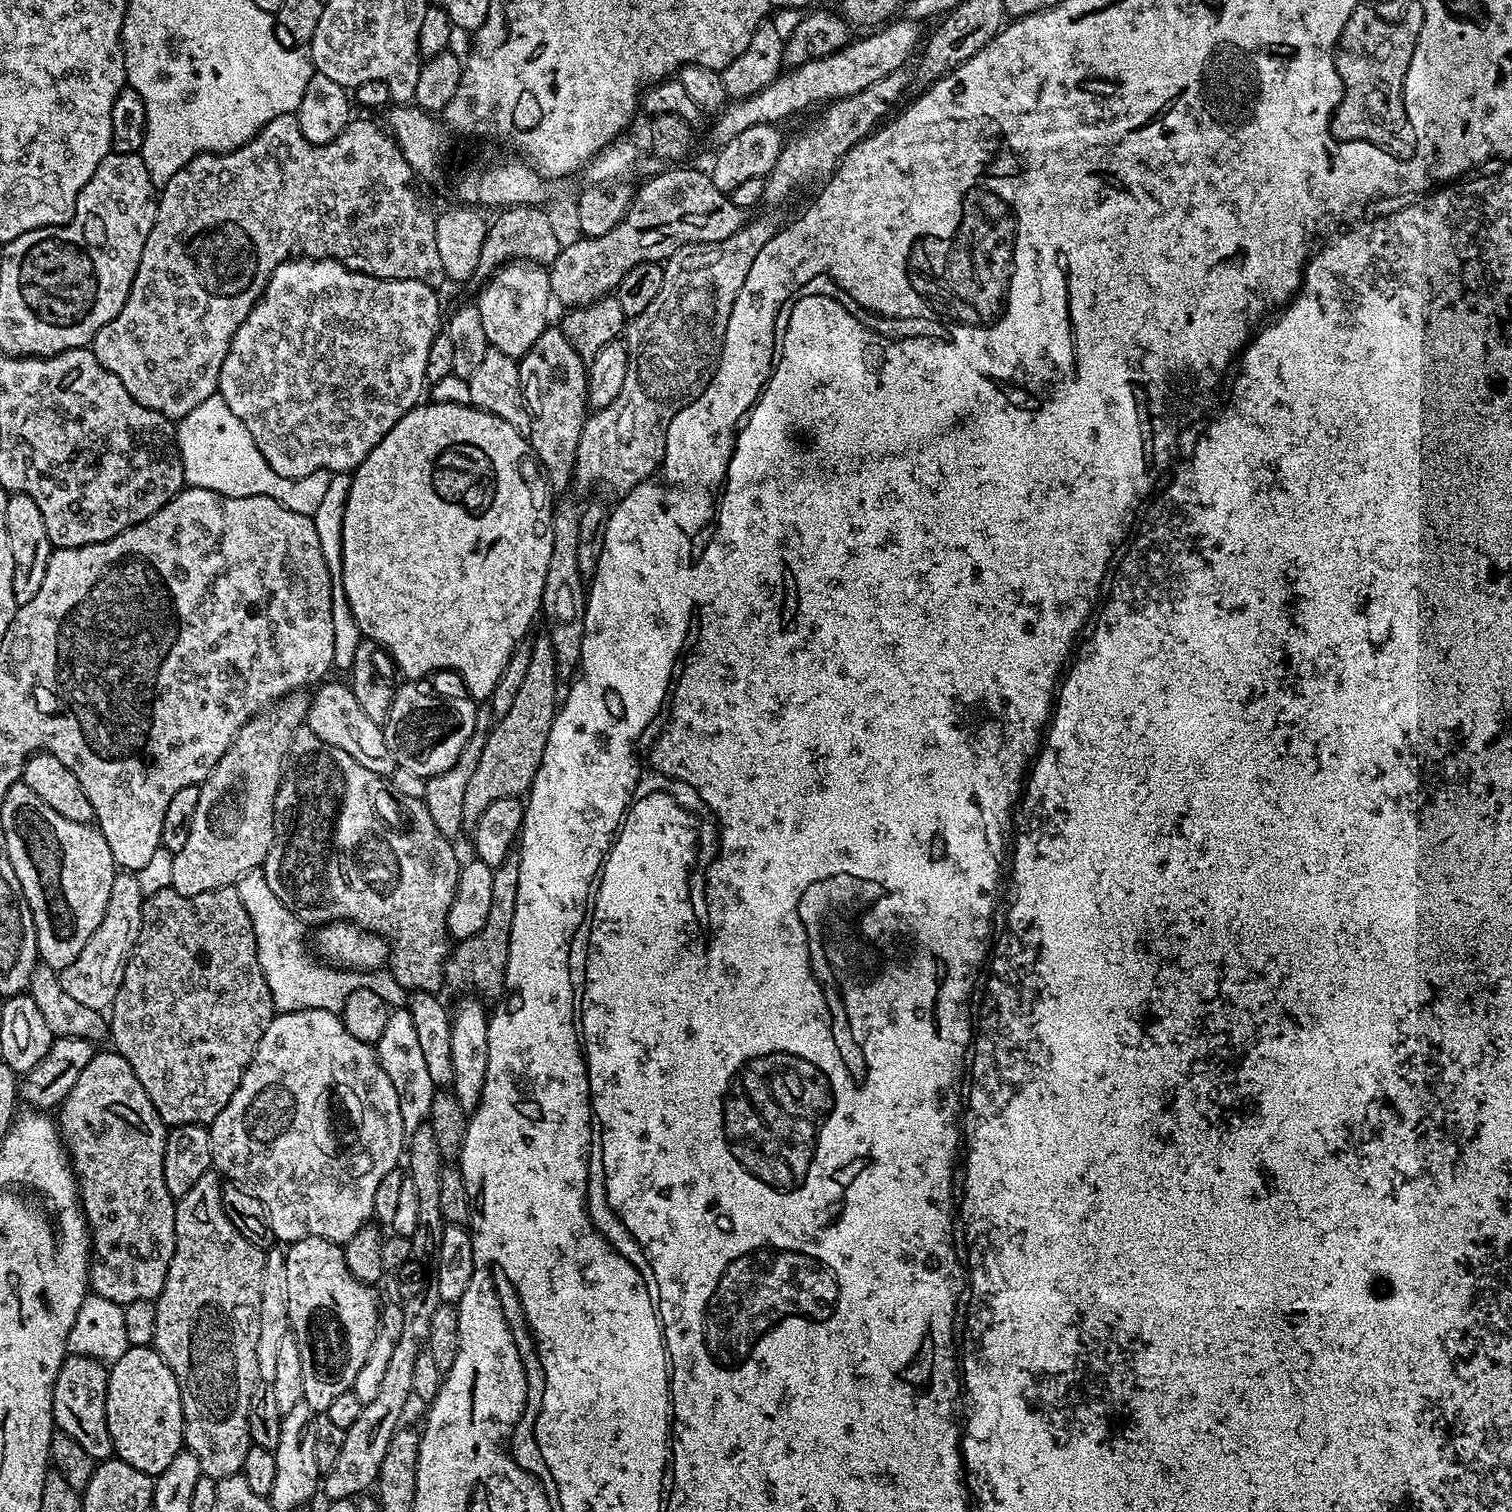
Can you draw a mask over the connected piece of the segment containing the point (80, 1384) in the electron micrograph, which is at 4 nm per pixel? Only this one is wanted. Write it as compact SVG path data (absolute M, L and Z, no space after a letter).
M65 1355L52 1387L52 1422L59 1431L70 1434L86 1454L94 1458L113 1455L110 1430L106 1426L106 1390L109 1369L105 1361L89 1356Z

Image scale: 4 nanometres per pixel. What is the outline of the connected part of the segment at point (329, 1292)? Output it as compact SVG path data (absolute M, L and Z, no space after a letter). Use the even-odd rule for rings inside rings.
M307 1236L301 1240L296 1240L293 1244L287 1245L284 1253L284 1261L286 1262L286 1298L288 1299L288 1327L291 1335L297 1339L298 1354L302 1362L302 1379L304 1390L303 1401L309 1405L313 1413L327 1413L330 1402L334 1402L334 1398L338 1398L338 1394L349 1391L351 1389L354 1378L358 1378L358 1370L362 1370L362 1362L366 1362L366 1354L370 1354L370 1346L375 1342L380 1329L380 1311L381 1301L376 1301L376 1296L371 1287L362 1282L358 1282L358 1278L354 1278L354 1274L350 1274L350 1270L346 1266L346 1258L344 1257L344 1249L341 1245L330 1242L326 1238L318 1238L317 1236ZM318 1306L328 1306L332 1310L338 1310L340 1320L346 1328L348 1334L348 1344L350 1344L350 1360L348 1366L344 1368L342 1376L334 1376L330 1372L330 1366L322 1358L322 1344L315 1344L310 1338L308 1332L312 1332L310 1322L308 1320L318 1320L316 1314L320 1314Z

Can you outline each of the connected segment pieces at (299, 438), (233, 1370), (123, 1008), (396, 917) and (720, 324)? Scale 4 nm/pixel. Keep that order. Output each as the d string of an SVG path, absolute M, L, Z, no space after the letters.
M289 258L289 259L287 259L287 260L285 260L285 261L284 261L284 263L282 263L282 264L280 264L280 265L279 265L279 266L278 266L278 267L277 267L277 268L276 268L276 269L275 269L275 270L274 270L274 274L273 274L273 275L272 275L272 277L270 277L270 279L268 279L268 285L266 285L266 286L265 286L265 288L264 288L264 292L263 292L263 294L261 294L261 295L260 295L260 300L259 300L259 302L258 302L258 303L257 303L257 304L256 304L256 305L254 305L254 306L253 306L253 307L252 307L252 309L251 309L251 310L250 310L250 314L246 314L246 318L245 318L245 319L244 319L244 321L242 321L242 322L241 322L241 324L240 324L240 325L239 325L239 326L238 326L238 330L237 330L237 331L236 331L236 333L235 333L235 334L234 334L234 338L233 338L233 339L232 339L232 341L231 341L231 342L230 342L230 346L229 346L229 347L228 347L228 353L227 353L227 354L226 354L226 358L225 358L225 359L224 359L224 361L223 361L223 362L222 362L222 370L221 370L221 371L220 371L220 387L219 387L219 389L218 389L218 394L219 394L219 396L221 396L221 397L222 397L222 398L223 398L223 400L224 400L224 401L225 401L225 402L226 402L226 406L230 406L230 410L234 410L234 414L238 414L238 418L239 418L239 419L240 419L240 421L241 421L241 422L242 422L242 426L246 426L246 430L250 430L250 438L254 438L254 442L255 442L255 443L256 443L256 445L257 445L257 446L258 446L258 450L262 450L262 454L263 454L263 455L264 455L264 457L265 457L265 458L266 458L266 462L267 462L267 463L268 463L268 464L269 464L269 465L270 465L270 466L271 466L271 467L272 467L272 469L274 469L274 471L276 471L276 472L277 472L277 473L278 473L278 474L282 474L282 478L290 478L290 479L291 479L291 480L303 480L303 479L304 479L304 476L305 476L305 475L306 475L306 474L314 474L314 473L315 473L315 472L317 472L317 471L318 471L318 470L322 470L322 469L323 469L323 468L325 468L325 470L326 470L326 471L328 471L328 472L331 472L331 473L347 473L347 474L348 474L348 473L351 473L351 472L352 472L352 471L353 471L353 470L355 470L355 468L356 468L356 467L357 467L357 466L358 466L358 465L359 465L359 464L360 464L360 463L361 463L361 462L362 462L362 461L363 461L363 460L364 460L364 459L365 459L365 458L366 458L366 457L368 457L368 455L369 455L369 454L370 454L370 450L374 450L374 446L378 446L378 442L379 442L379 441L380 441L380 440L381 440L381 438L382 438L382 437L383 437L383 436L385 436L385 435L386 435L386 433L387 433L387 432L389 432L389 430L391 430L391 428L392 428L392 427L394 427L394 426L395 426L395 425L396 425L396 423L398 423L398 421L400 421L400 419L401 419L401 418L403 418L403 416L405 416L405 415L406 415L406 414L407 414L407 413L408 413L408 412L409 412L409 411L410 411L410 409L411 409L411 408L414 408L414 407L416 407L416 405L417 405L417 404L419 404L419 403L421 403L421 400L422 400L422 397L423 397L423 396L420 396L420 395L422 395L422 394L423 394L423 392L424 392L424 395L425 395L425 392L426 392L426 357L427 357L427 356L428 356L428 355L429 355L429 354L430 354L430 342L434 342L434 338L435 338L435 337L436 337L436 336L437 336L437 335L438 335L438 329L439 329L439 328L436 328L436 327L438 327L438 326L439 326L439 324L440 324L440 327L441 327L441 324L442 324L442 318L441 318L441 322L440 322L440 300L439 300L439 298L438 298L438 297L436 297L436 295L438 295L438 292L437 292L437 289L435 289L435 288L431 288L431 286L429 286L429 284L423 284L423 283L422 283L422 282L418 282L418 281L417 281L417 280L383 280L383 279L382 279L382 278L374 278L374 277L373 277L373 276L367 276L367 275L366 275L366 274L362 274L362 273L361 273L361 272L355 272L355 271L354 271L354 270L350 270L350 269L349 269L349 268L348 268L348 267L346 267L346 266L345 266L345 264L339 264L339 263L338 263L338 262L337 262L337 261L336 261L336 260L318 260L318 259L315 259L315 258Z
M210 1170L194 1182L186 1195L176 1200L176 1249L164 1289L155 1299L156 1325L152 1339L157 1354L170 1366L178 1382L184 1411L184 1448L197 1459L201 1473L214 1481L237 1475L253 1445L248 1429L248 1407L250 1394L254 1394L256 1385L261 1383L258 1334L254 1325L260 1315L260 1283L266 1255L265 1249L242 1238L242 1234L234 1230L234 1222L226 1218L221 1187L221 1177Z
M168 887L145 899L140 933L136 939L132 956L128 959L122 986L114 998L110 1015L112 1015L112 1020L110 1016L110 1040L112 1036L113 1042L116 1043L115 1051L119 1053L121 1060L130 1062L130 1070L134 1070L138 1082L142 1082L142 1090L146 1090L154 1110L158 1110L165 1125L211 1125L213 1118L226 1106L226 1102L230 1102L234 1090L239 1086L245 1070L248 1069L248 1063L256 1053L256 1047L266 1026L270 1026L274 1015L270 986L266 982L266 978L262 974L262 966L258 962L254 926L250 922L250 914L246 914L246 906L242 906L242 898L238 898L235 887L219 888L210 890L206 894L194 894L193 896L183 896Z
M306 726L299 727L292 736L292 745L288 751L288 762L284 778L280 782L280 792L276 796L276 827L292 828L292 833L288 836L288 845L284 852L273 850L264 859L263 869L266 882L270 882L270 890L278 894L278 898L289 910L297 916L301 922L308 926L319 926L322 924L334 924L337 920L346 920L350 924L356 924L360 928L365 928L367 932L372 932L375 936L382 936L390 945L390 969L392 976L401 984L408 988L409 993L413 992L435 992L439 993L445 987L444 963L450 951L450 937L448 934L448 915L450 914L450 902L454 902L454 894L458 890L458 878L462 867L462 860L456 857L456 852L452 849L453 841L443 836L434 824L434 819L430 818L423 799L409 799L408 806L408 829L405 832L395 832L392 828L387 828L380 821L380 816L376 813L376 796L372 793L372 783L377 783L378 778L362 762L354 762L346 750L338 750L338 746L330 746L314 734Z
M749 219L722 242L687 244L668 257L664 264L662 286L654 302L650 302L642 314L631 317L622 333L624 347L628 349L628 369L622 381L622 391L614 402L610 402L610 406L593 411L582 426L582 438L578 438L576 451L574 480L577 485L597 484L606 495L619 498L655 474L664 460L668 427L670 422L674 422L674 414L678 414L678 410L685 408L692 400L697 400L712 381L738 290L742 290L746 274L750 274L754 258L758 258L762 246L766 246L777 231L778 224L772 220Z

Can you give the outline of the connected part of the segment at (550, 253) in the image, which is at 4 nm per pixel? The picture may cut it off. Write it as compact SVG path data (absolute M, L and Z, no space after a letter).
M513 204L495 213L488 224L488 233L482 245L482 254L478 259L475 279L487 281L488 277L498 268L513 260L525 258L541 265L550 266L554 258L558 258L562 247L562 239L556 233L556 224L544 213L543 207L535 204Z

